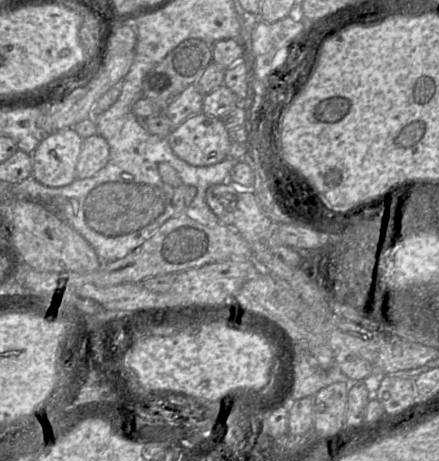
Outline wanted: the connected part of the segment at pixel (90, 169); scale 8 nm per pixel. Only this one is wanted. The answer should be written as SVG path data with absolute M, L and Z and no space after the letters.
M97 134L84 139L76 164L76 178L95 176L107 164L109 154L109 145L102 136Z

